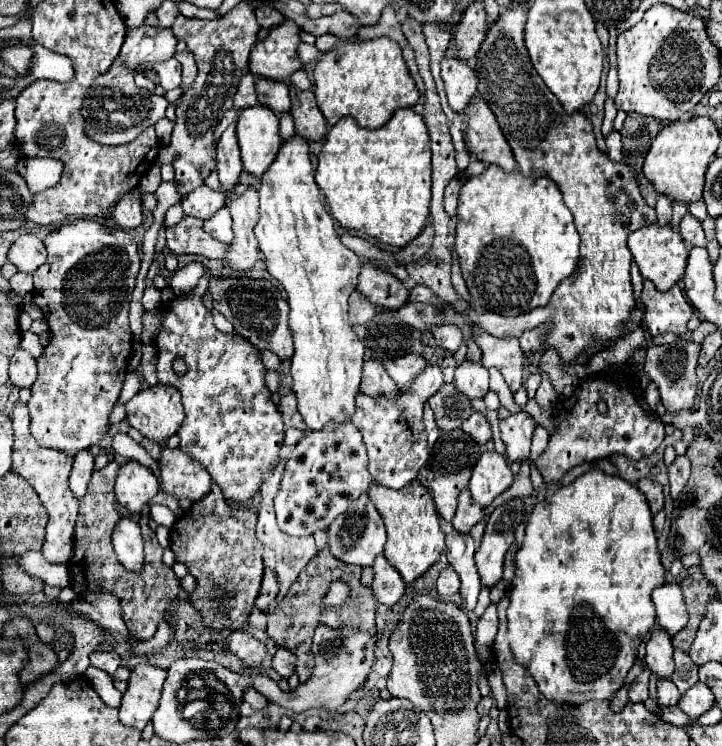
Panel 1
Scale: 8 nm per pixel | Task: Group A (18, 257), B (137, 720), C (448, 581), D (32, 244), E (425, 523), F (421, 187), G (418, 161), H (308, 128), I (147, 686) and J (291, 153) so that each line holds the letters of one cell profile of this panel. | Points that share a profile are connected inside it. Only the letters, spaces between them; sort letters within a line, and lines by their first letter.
A D
B I
C
E
F G
H
J

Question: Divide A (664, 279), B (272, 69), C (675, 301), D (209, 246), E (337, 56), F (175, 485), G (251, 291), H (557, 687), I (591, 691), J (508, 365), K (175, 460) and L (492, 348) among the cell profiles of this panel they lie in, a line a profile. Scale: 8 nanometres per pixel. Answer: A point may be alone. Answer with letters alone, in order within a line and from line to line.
A
B
C
D
E
F K
G
H I
J L

